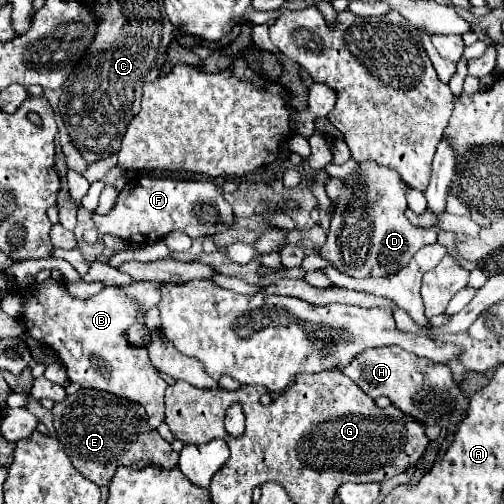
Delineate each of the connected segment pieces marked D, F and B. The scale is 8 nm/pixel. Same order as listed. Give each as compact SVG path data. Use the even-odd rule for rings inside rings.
M360 163L362 171L356 177L348 179L328 179L326 191L328 197L338 201L338 209L332 217L328 239L324 247L320 249L320 255L332 263L334 269L340 273L364 279L364 277L388 277L398 273L402 267L408 265L408 261L414 257L414 253L428 245L436 243L436 237L440 231L452 231L452 233L464 233L464 235L476 235L480 227L458 215L444 213L438 227L414 227L404 211L406 205L406 183L396 175L392 169L376 167L376 163ZM344 183L358 183L360 187L354 191L344 189Z
M134 177L120 191L114 209L106 215L92 213L96 229L104 235L116 235L128 243L148 245L156 243L172 231L184 231L192 239L206 239L234 227L232 205L224 199L222 189L212 181L176 181L176 179L154 179Z
M52 277L34 281L28 287L16 287L16 293L24 297L24 327L36 341L46 343L56 351L72 383L142 403L152 429L164 421L166 383L158 377L146 349L126 341L126 327L134 323L138 313L134 299L126 297L118 287L106 287L92 299L78 299L68 293L66 283Z

